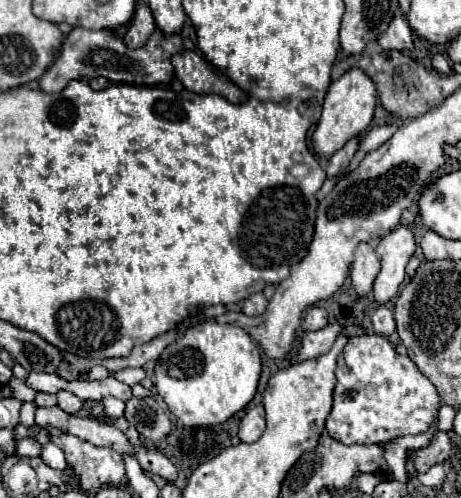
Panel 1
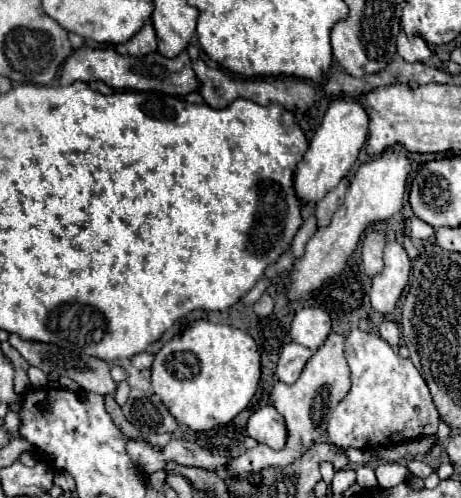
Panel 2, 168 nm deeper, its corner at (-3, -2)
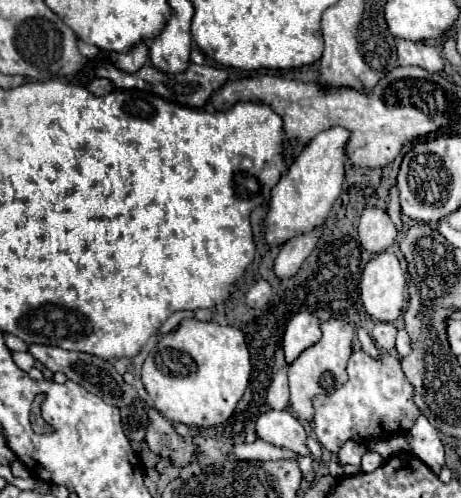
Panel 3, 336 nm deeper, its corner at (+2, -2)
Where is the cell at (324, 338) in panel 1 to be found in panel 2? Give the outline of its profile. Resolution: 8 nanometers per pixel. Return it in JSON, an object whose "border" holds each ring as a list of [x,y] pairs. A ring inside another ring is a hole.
{"border":[[[287,344],[283,348],[283,352],[279,354],[279,364],[277,364],[277,378],[285,384],[293,384],[301,370],[305,368],[307,360],[313,356],[313,350],[301,346],[301,344]]]}

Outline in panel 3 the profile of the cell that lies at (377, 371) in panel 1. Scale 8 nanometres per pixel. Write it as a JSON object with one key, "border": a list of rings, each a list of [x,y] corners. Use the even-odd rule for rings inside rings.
{"border":[[[362,348],[352,350],[352,356],[348,360],[348,382],[334,394],[320,396],[318,400],[314,400],[314,410],[314,432],[318,436],[318,442],[330,452],[338,452],[340,446],[348,440],[368,442],[372,438],[390,438],[406,434],[414,426],[416,418],[422,414],[420,408],[414,404],[414,386],[404,376],[400,360],[392,354],[380,354],[378,358],[372,358]]]}

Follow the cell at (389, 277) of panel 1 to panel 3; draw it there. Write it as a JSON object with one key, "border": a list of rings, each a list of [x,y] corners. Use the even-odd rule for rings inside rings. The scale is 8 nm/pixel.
{"border":[[[380,252],[363,267],[359,290],[364,308],[372,318],[394,322],[400,316],[406,276],[394,252]]]}

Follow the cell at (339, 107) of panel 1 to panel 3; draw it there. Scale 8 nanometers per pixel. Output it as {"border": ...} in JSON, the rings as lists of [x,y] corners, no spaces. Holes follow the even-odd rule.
{"border":[[[332,126],[320,134],[316,134],[308,146],[302,150],[302,154],[296,158],[296,162],[288,168],[288,172],[280,178],[280,182],[274,186],[270,204],[268,204],[268,216],[266,216],[266,230],[264,240],[274,246],[282,244],[298,232],[308,232],[310,228],[324,224],[328,218],[334,200],[340,196],[342,182],[344,182],[344,160],[346,160],[346,146],[350,140],[350,130],[342,126]]]}

